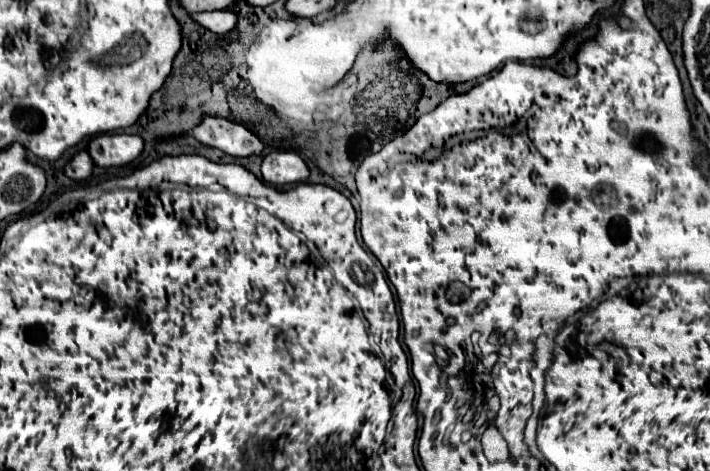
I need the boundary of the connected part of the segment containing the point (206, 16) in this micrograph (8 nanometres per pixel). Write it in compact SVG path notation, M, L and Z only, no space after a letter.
M229 10L191 14L191 18L193 18L199 26L203 26L205 30L215 32L215 34L225 34L225 32L229 32L229 30L237 24L237 16L235 16L235 12L229 12Z

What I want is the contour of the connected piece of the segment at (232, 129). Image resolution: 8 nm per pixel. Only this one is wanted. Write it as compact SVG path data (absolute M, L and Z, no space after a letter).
M205 116L199 126L191 132L195 140L205 146L213 146L223 150L229 156L251 156L263 152L263 142L243 124L231 122L227 118L211 118Z

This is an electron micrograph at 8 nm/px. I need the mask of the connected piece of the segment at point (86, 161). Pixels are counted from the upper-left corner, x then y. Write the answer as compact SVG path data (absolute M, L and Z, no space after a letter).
M79 150L63 168L65 176L69 176L71 180L83 180L91 174L91 170L93 170L93 160L85 150Z

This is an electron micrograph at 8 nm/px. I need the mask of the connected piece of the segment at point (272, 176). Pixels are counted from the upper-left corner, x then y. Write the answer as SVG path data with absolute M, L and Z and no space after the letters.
M269 152L263 158L261 174L265 182L275 186L285 186L307 180L309 168L295 152Z

